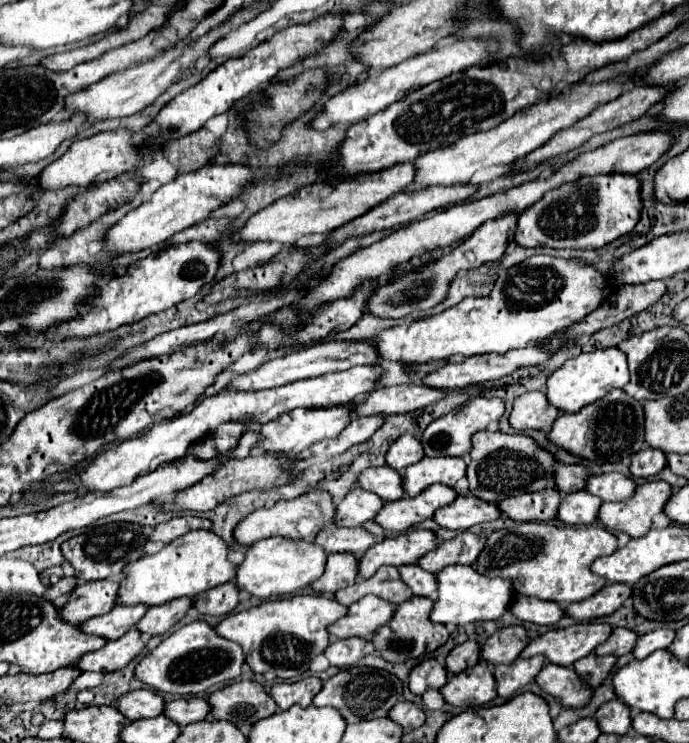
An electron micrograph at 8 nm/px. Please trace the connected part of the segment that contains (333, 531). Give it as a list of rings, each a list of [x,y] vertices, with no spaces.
[[[326,527],[320,535],[316,535],[316,543],[322,545],[326,553],[354,551],[356,555],[362,555],[376,543],[376,539],[364,527]]]

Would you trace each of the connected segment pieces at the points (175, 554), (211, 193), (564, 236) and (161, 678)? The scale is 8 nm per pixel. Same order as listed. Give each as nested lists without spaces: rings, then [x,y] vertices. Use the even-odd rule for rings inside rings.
[[[204,529],[190,531],[188,535],[168,543],[156,555],[140,557],[138,561],[128,565],[128,575],[120,583],[118,605],[144,603],[152,607],[186,595],[194,597],[212,587],[228,583],[236,579],[236,569],[238,569],[238,565],[234,565],[228,559],[228,551],[230,551],[228,543],[218,535],[214,535],[212,531],[204,531]]]
[[[206,165],[198,171],[178,175],[172,183],[162,185],[152,195],[150,201],[132,209],[126,217],[122,217],[116,225],[112,225],[102,239],[102,247],[114,259],[124,253],[138,253],[152,245],[158,245],[170,239],[174,233],[208,219],[212,211],[216,211],[236,193],[240,193],[246,181],[256,179],[262,173],[264,171],[252,171],[250,167],[244,165]]]
[[[600,175],[596,179],[578,179],[556,191],[518,215],[514,243],[520,247],[570,247],[600,249],[606,243],[626,235],[640,219],[640,181],[634,175]]]
[[[194,621],[174,631],[152,653],[148,653],[138,663],[134,675],[142,683],[162,693],[196,695],[200,691],[206,691],[212,685],[240,677],[244,663],[246,657],[238,643],[218,635],[216,629],[210,627],[206,621]]]

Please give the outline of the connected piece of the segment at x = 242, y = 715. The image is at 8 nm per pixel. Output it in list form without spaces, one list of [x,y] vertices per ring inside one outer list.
[[[238,681],[214,691],[208,697],[214,719],[226,719],[242,725],[254,725],[276,713],[276,703],[258,681]]]

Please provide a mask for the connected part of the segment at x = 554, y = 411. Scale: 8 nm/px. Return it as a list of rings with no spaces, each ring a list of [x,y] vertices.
[[[530,391],[514,401],[514,409],[510,413],[510,425],[516,431],[526,429],[548,431],[558,415],[560,415],[558,407],[552,407],[542,391]]]

